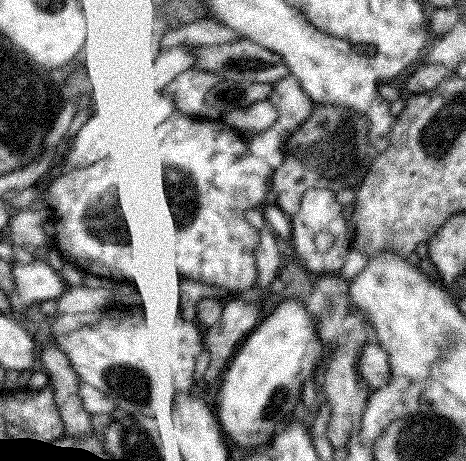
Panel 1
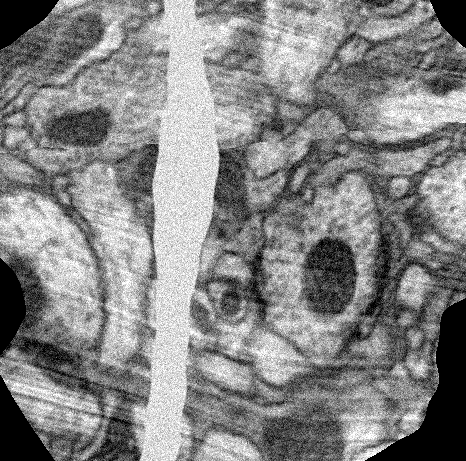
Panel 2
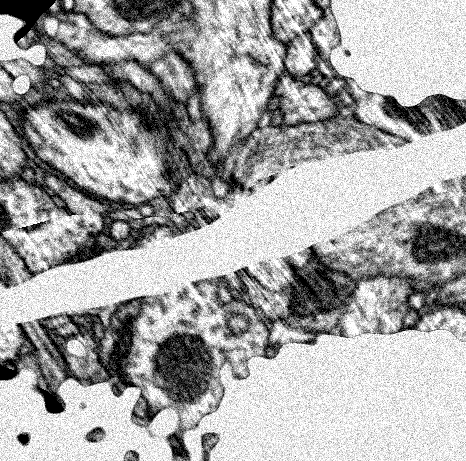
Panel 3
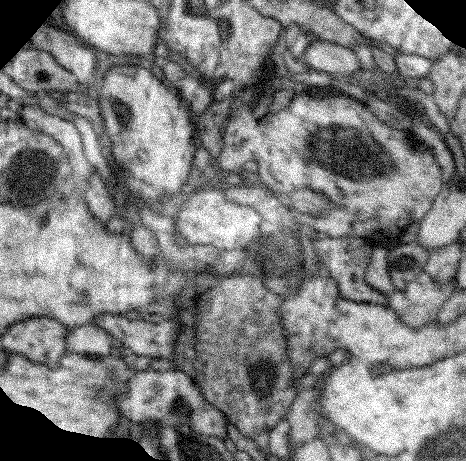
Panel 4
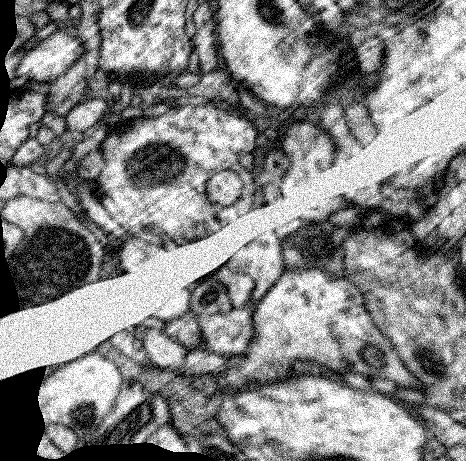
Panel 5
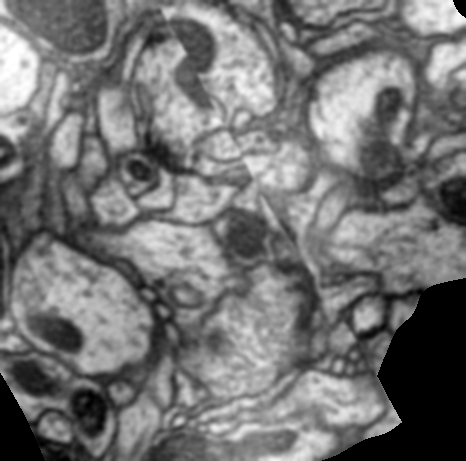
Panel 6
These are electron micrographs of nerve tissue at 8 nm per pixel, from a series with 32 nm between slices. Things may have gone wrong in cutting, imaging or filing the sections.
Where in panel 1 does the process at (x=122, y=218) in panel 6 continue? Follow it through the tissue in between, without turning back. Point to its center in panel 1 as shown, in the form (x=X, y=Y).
(x=239, y=62)

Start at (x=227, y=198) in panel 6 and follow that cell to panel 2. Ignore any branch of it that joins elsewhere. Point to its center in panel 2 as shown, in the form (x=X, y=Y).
(x=249, y=237)

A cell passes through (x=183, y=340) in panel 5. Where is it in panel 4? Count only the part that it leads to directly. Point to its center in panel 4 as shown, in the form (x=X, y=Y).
(x=441, y=263)

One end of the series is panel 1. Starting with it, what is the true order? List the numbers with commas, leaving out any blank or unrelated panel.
1, 2, 3, 4, 5, 6

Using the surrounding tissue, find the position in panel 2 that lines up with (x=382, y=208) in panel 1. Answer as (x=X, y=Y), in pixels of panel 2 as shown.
(x=228, y=124)

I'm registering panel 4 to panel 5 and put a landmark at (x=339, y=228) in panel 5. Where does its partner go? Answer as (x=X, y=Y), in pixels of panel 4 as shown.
(x=240, y=266)

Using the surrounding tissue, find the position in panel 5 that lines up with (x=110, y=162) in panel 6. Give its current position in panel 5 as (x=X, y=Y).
(x=194, y=318)

